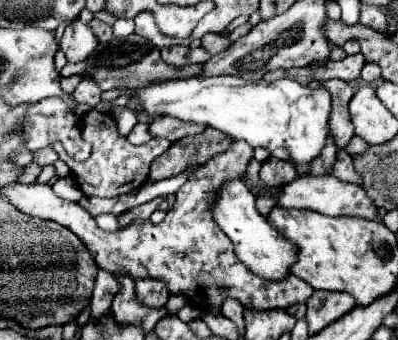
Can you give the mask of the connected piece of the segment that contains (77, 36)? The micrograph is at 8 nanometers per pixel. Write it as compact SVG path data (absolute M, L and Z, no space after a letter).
M77 19L71 25L67 25L59 47L67 55L67 61L79 63L79 61L87 59L95 51L97 45L99 45L99 39L91 31L91 27L87 23L83 23L81 19Z

